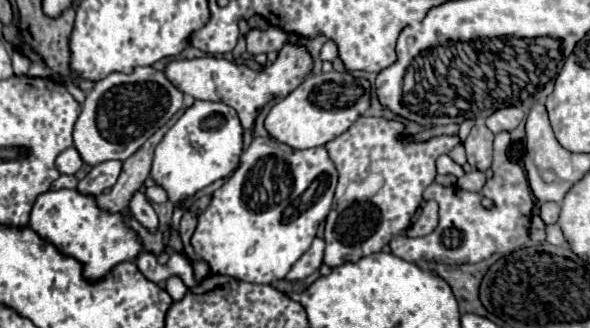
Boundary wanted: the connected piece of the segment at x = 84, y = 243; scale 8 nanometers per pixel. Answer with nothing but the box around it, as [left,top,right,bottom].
[30,190,142,284]

